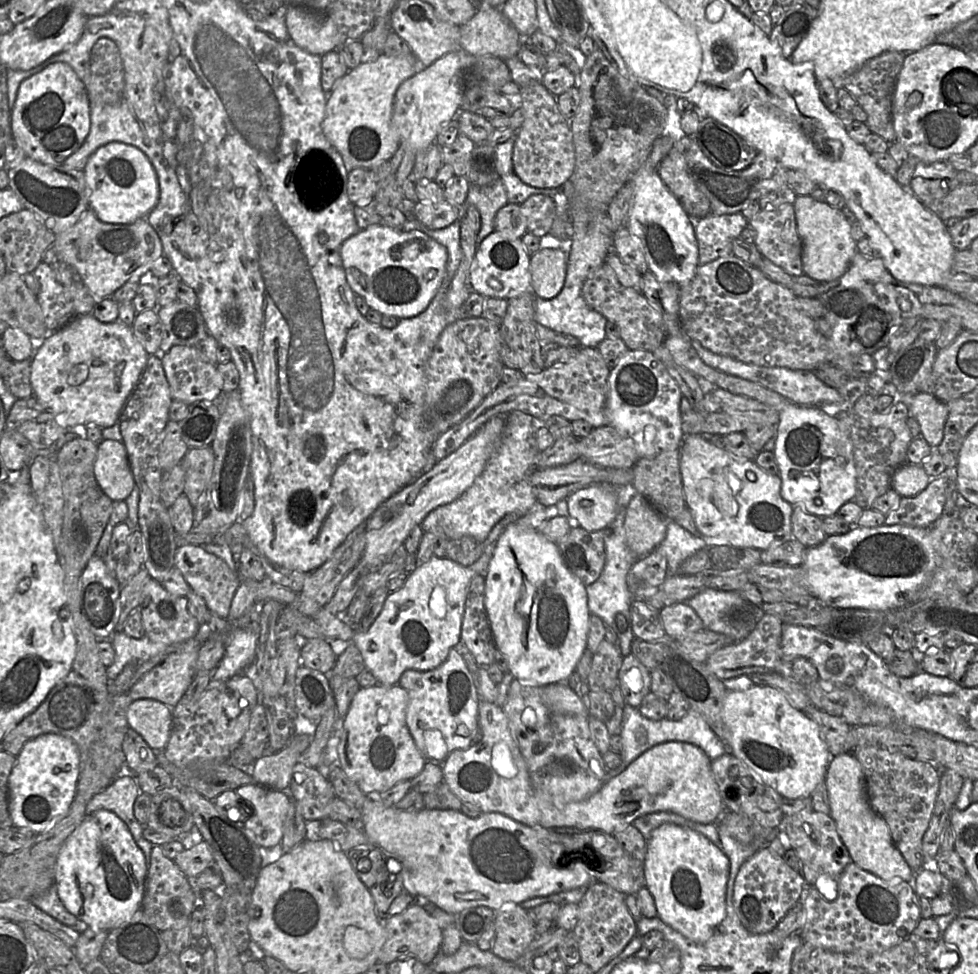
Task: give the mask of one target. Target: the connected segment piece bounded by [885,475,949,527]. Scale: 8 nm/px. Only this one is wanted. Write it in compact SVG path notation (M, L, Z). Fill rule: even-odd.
M947 476L932 477L927 487L913 497L902 497L898 506L887 515L886 525L926 527L942 514L946 502Z

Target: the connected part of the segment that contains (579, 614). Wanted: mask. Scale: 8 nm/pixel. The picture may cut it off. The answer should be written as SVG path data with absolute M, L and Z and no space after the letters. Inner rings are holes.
M510 524L501 534L485 576L485 609L490 622L495 646L505 656L509 667L509 673L511 673L515 679L534 686L546 686L552 683L566 681L576 670L577 663L587 648L589 633L589 619L591 613L588 608L586 586L568 569L561 557L558 544L547 540L540 531L524 530L518 528L516 524Z

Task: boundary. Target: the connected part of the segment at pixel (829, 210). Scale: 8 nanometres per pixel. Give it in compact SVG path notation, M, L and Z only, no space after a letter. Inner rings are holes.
M797 195L793 203L797 229L802 240L803 275L820 282L841 277L856 253L856 242L851 235L851 224L843 212L827 202L817 201L810 195Z

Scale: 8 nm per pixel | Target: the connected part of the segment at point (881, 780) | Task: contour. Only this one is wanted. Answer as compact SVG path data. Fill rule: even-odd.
M877 746L857 747L853 755L862 766L870 807L886 821L892 841L909 867L919 871L923 867L922 839L939 790L939 767Z

